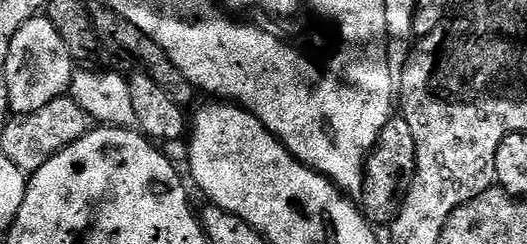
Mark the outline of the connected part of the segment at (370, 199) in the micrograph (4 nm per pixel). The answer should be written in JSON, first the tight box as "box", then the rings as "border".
{"box":[361,117,415,225],"border":[[[392,117],[376,139],[375,148],[368,155],[361,172],[363,203],[361,210],[372,224],[389,225],[397,218],[399,207],[407,195],[415,169],[415,142],[413,129],[401,117]]]}

